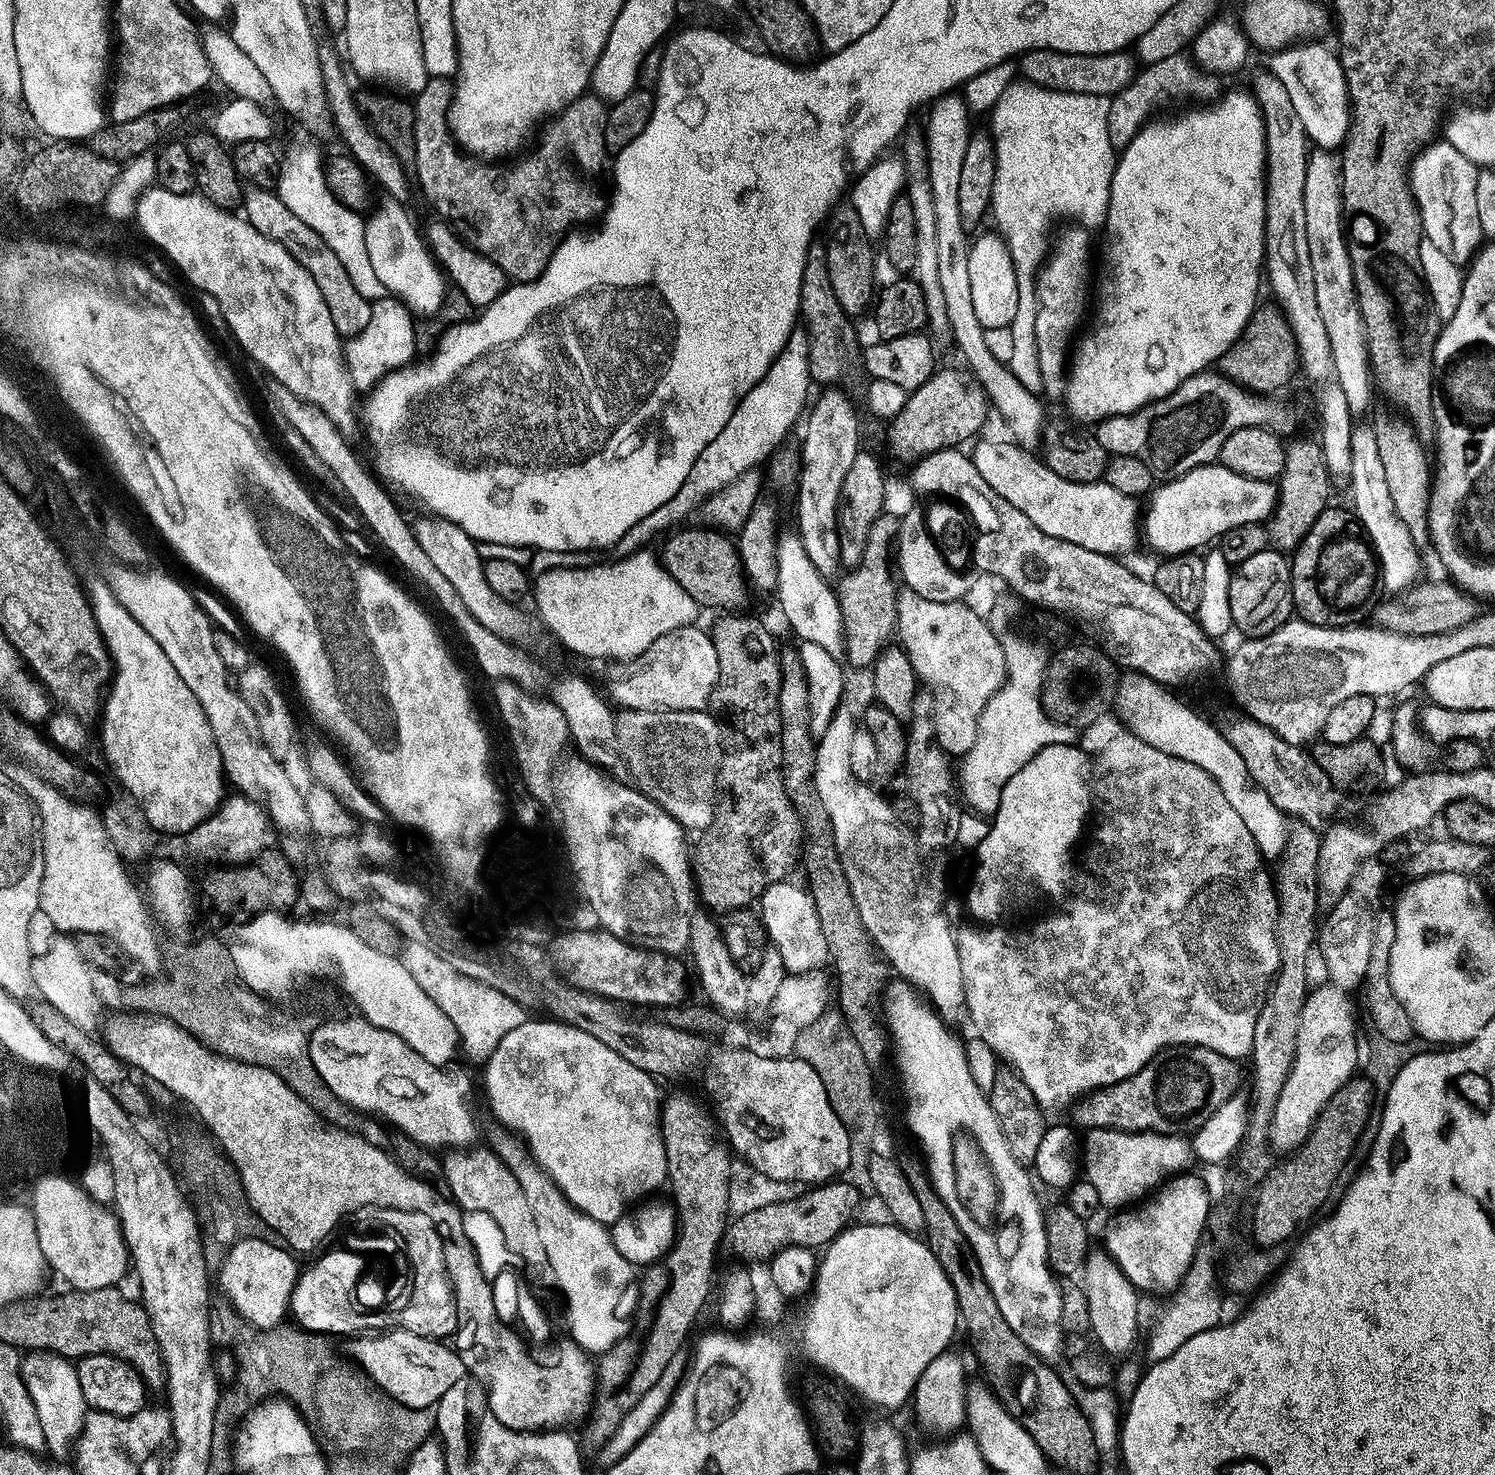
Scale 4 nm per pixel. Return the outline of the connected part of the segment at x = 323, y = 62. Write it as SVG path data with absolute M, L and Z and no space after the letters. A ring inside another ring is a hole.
M323 34L316 37L316 49L318 50L318 60L320 62L320 69L322 70L323 86L326 90L326 98L328 102L328 111L331 123L334 122L343 142L346 144L345 148L349 155L352 155L357 162L359 162L361 168L371 177L371 179L380 187L380 185L387 191L385 192L391 199L397 200L400 203L407 203L410 196L410 186L408 184L408 178L404 172L405 165L403 161L397 159L393 154L391 148L384 140L378 138L372 129L364 120L364 116L357 110L357 104L355 100L354 90L350 88L348 82L347 69L343 64L343 61L338 58L335 46L332 44L333 37L331 35L323 36Z

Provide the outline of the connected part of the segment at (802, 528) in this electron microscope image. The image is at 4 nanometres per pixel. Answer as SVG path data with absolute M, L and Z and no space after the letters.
M828 388L814 406L811 405L804 424L804 441L798 444L800 472L796 492L796 528L810 562L825 578L837 575L840 563L840 539L836 523L837 504L846 470L854 466L854 458L862 451L858 434L858 418L853 404L840 388Z

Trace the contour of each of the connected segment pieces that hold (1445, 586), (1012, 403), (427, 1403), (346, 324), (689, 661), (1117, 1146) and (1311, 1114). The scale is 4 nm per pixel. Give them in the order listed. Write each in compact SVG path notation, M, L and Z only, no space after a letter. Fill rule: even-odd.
M1451 579L1436 580L1433 584L1417 583L1391 598L1384 598L1380 605L1370 612L1375 627L1384 628L1388 632L1397 632L1403 636L1437 636L1443 632L1453 632L1460 626L1466 626L1477 619L1478 601L1468 595L1463 588L1453 584Z
M954 94L937 97L931 105L926 124L928 181L934 205L935 250L938 257L938 278L942 288L943 301L946 302L947 320L955 344L967 363L967 369L981 384L993 411L1004 420L1009 437L1021 448L1032 450L1041 443L1043 425L1046 420L1040 399L1035 393L1026 390L1014 377L1005 363L1000 362L986 347L983 338L985 329L978 322L974 312L973 295L970 289L969 256L970 242L966 238L966 226L958 209L959 176L962 174L963 155L966 154L972 126L968 124L970 111L967 103Z
M396 1326L379 1334L360 1334L347 1342L351 1363L365 1372L390 1398L402 1402L402 1406L431 1408L450 1386L454 1386L454 1382L466 1376L460 1353L455 1347L448 1345L447 1348L443 1339L420 1337Z
M249 187L242 196L243 208L242 216L248 220L250 226L254 226L254 229L264 234L266 238L281 243L309 272L310 277L314 278L340 336L344 338L357 336L366 326L366 322L370 322L372 304L369 298L362 296L347 273L346 266L338 260L337 254L334 254L334 250L326 244L319 233L306 222L302 222L301 218L298 218L272 190Z
M697 626L675 628L670 634L662 634L660 640L654 641L651 648L647 648L642 655L632 660L616 662L611 665L608 672L607 695L621 709L627 710L654 710L655 712L673 712L674 710L686 710L687 712L702 712L711 705L716 691L716 679L718 678L718 654L714 650L714 642L707 631L704 632Z
M1090 1128L1082 1136L1082 1172L1094 1186L1104 1208L1120 1210L1143 1201L1169 1178L1183 1173L1194 1160L1191 1143L1180 1134L1120 1132ZM1136 1200L1136 1201L1135 1201Z
M1331 982L1321 988L1313 987L1302 1006L1302 1022L1298 1026L1298 1042L1294 1060L1278 1102L1274 1106L1272 1121L1268 1124L1267 1143L1273 1144L1280 1154L1291 1154L1303 1144L1318 1114L1334 1098L1336 1091L1353 1079L1356 1068L1356 1012L1347 991Z

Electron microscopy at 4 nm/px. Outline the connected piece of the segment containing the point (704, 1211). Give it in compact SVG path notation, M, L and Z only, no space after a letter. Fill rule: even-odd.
M680 1092L677 1096L672 1096L669 1100L663 1101L660 1110L660 1133L664 1139L664 1149L666 1150L666 1166L668 1167L668 1178L666 1181L667 1187L672 1187L672 1198L671 1203L674 1205L676 1219L678 1221L678 1231L675 1236L675 1240L672 1243L672 1247L669 1248L663 1256L660 1257L658 1262L647 1265L646 1271L648 1272L644 1276L644 1281L640 1284L640 1301L636 1304L636 1320L640 1323L640 1328L644 1331L644 1345L640 1348L640 1353L636 1356L636 1364L616 1364L615 1355L604 1354L599 1357L598 1363L596 1364L596 1395L593 1399L592 1406L590 1409L590 1415L587 1417L586 1423L583 1425L584 1428L584 1440L582 1436L582 1444L585 1449L593 1448L593 1450L599 1450L607 1444L611 1436L620 1429L620 1423L626 1418L626 1414L630 1410L634 1410L634 1406L642 1398L642 1394L646 1394L646 1390L650 1390L658 1382L658 1378L662 1378L662 1374L666 1370L666 1366L670 1366L672 1360L677 1359L680 1347L684 1344L684 1339L688 1336L688 1331L696 1324L696 1319L700 1316L700 1311L704 1308L704 1303L708 1300L708 1291L713 1291L714 1278L712 1282L712 1262L716 1258L716 1247L722 1244L722 1239L725 1237L726 1221L730 1216L729 1202L728 1202L728 1191L729 1191L729 1177L730 1170L728 1170L728 1152L726 1149L721 1148L716 1136L712 1133L712 1126L714 1127L713 1117L691 1096L688 1092Z

